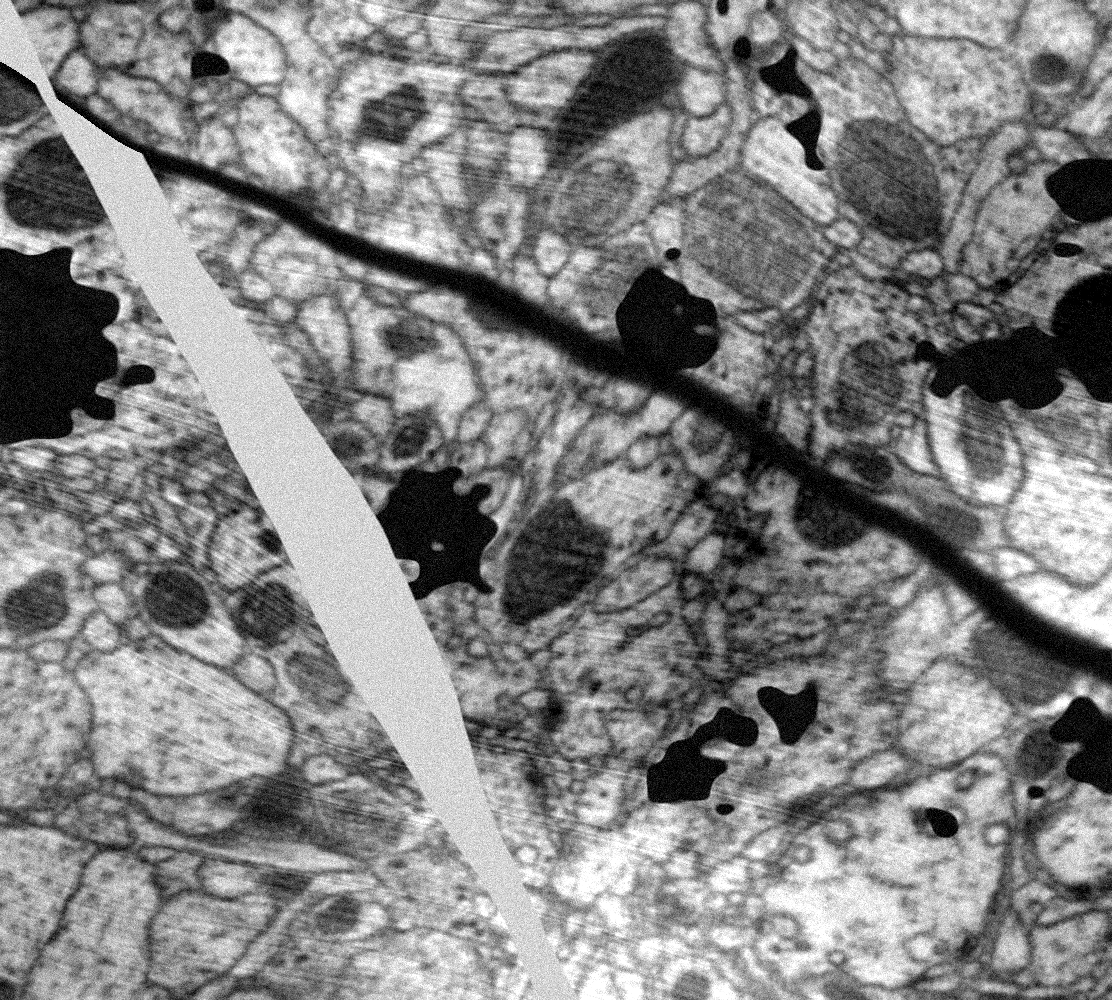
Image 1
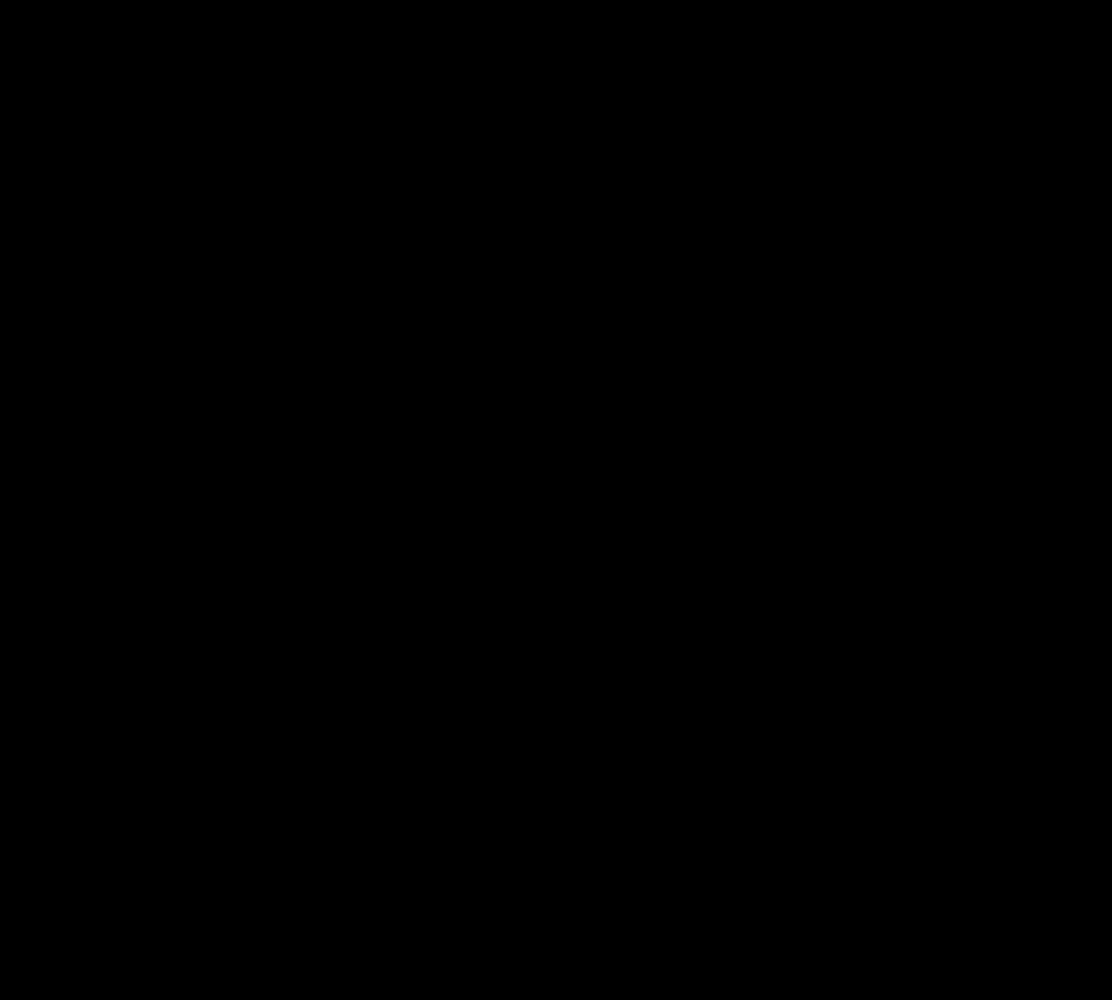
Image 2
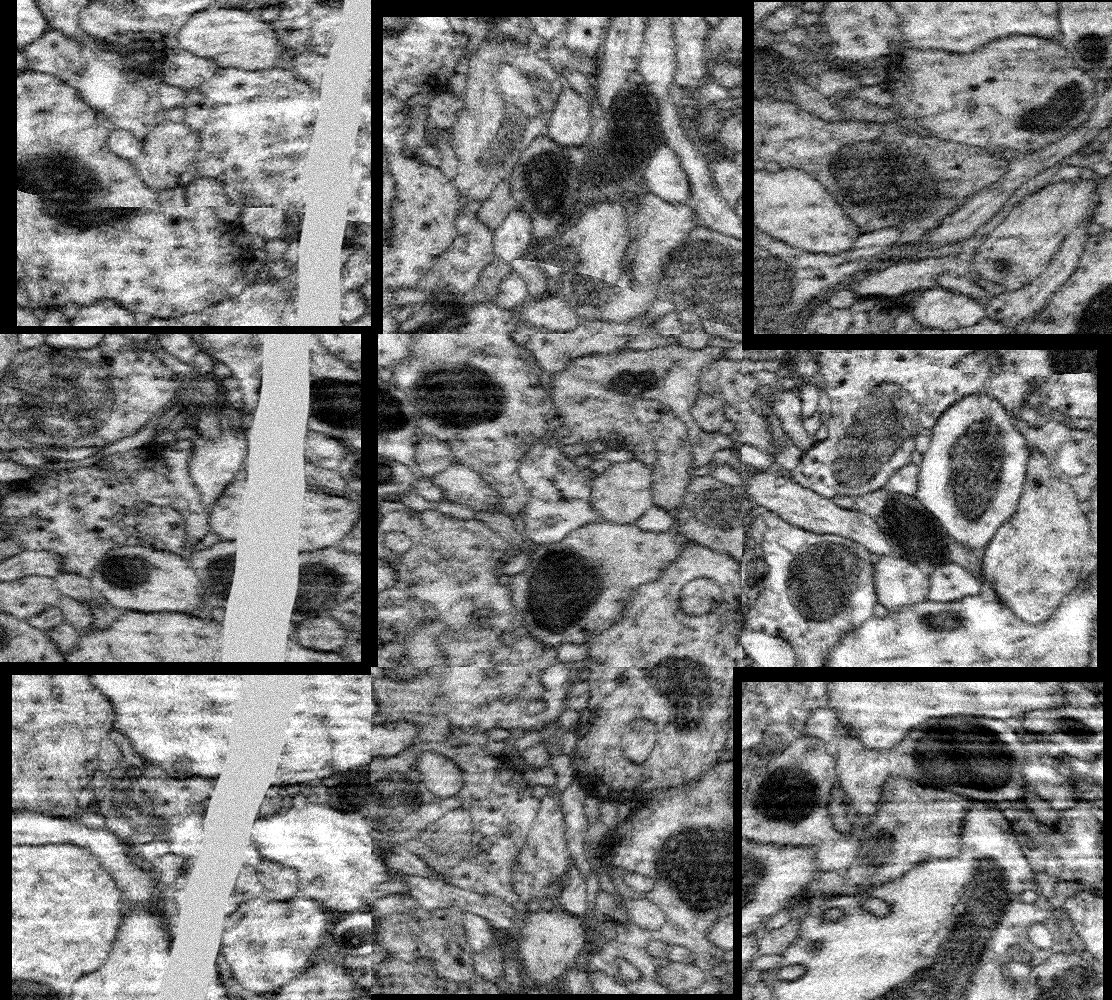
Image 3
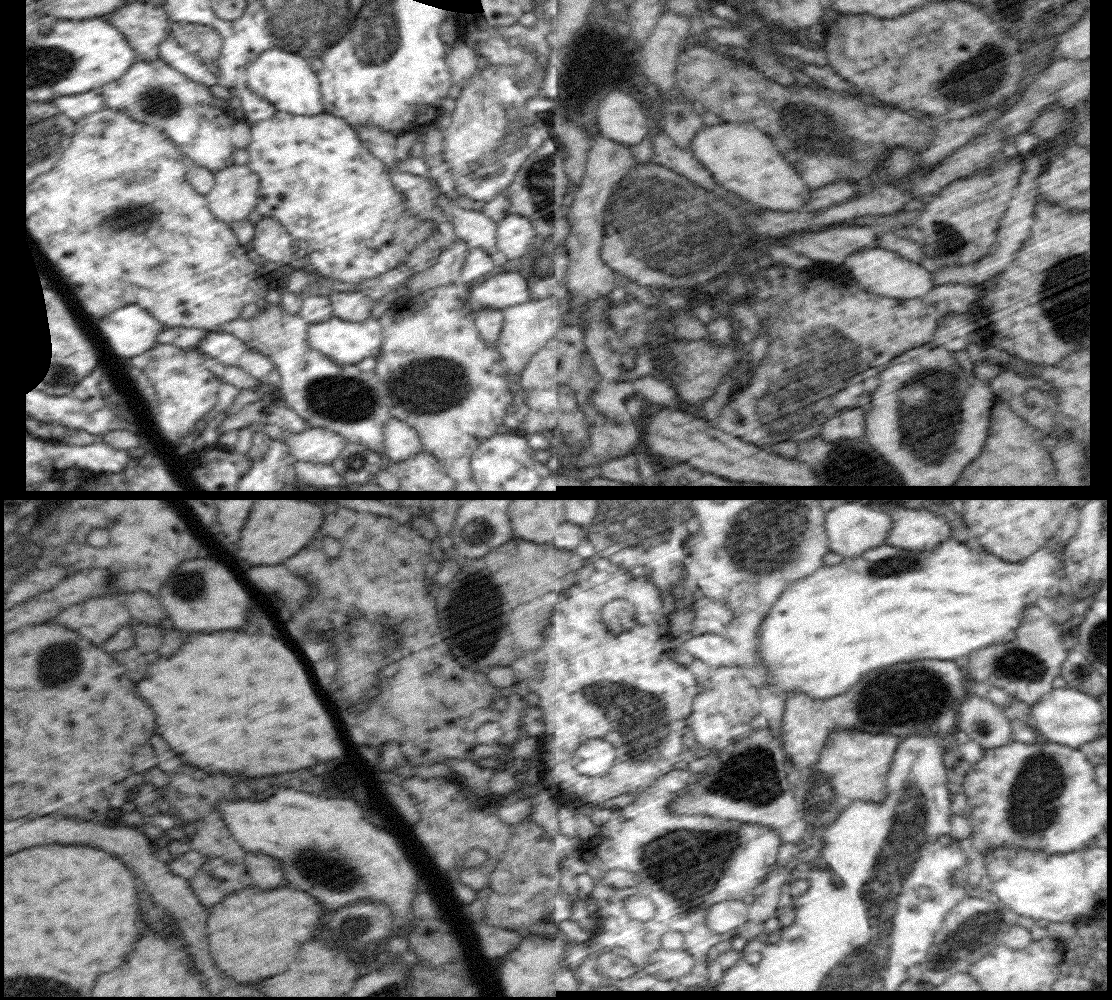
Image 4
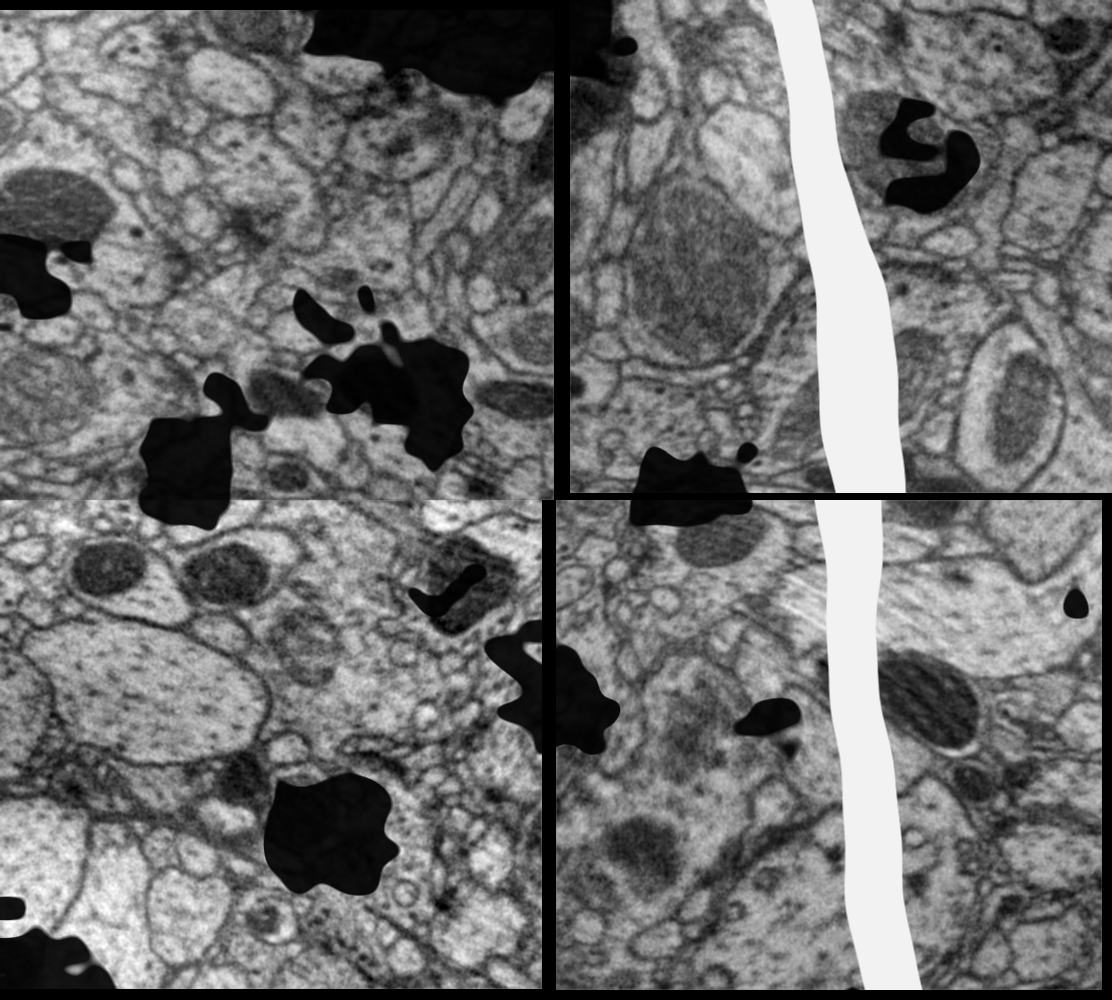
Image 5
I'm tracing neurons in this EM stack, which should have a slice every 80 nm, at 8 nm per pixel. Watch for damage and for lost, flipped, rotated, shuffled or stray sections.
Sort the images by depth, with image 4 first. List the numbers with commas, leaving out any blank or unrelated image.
4, 3, 5, 1

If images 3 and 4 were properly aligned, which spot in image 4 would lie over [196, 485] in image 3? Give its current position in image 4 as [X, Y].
[218, 508]

